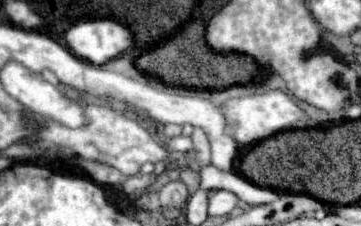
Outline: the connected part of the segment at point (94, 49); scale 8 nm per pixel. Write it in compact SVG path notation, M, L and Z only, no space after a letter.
M82 19L66 31L72 53L94 65L108 63L134 45L130 29L110 19Z

